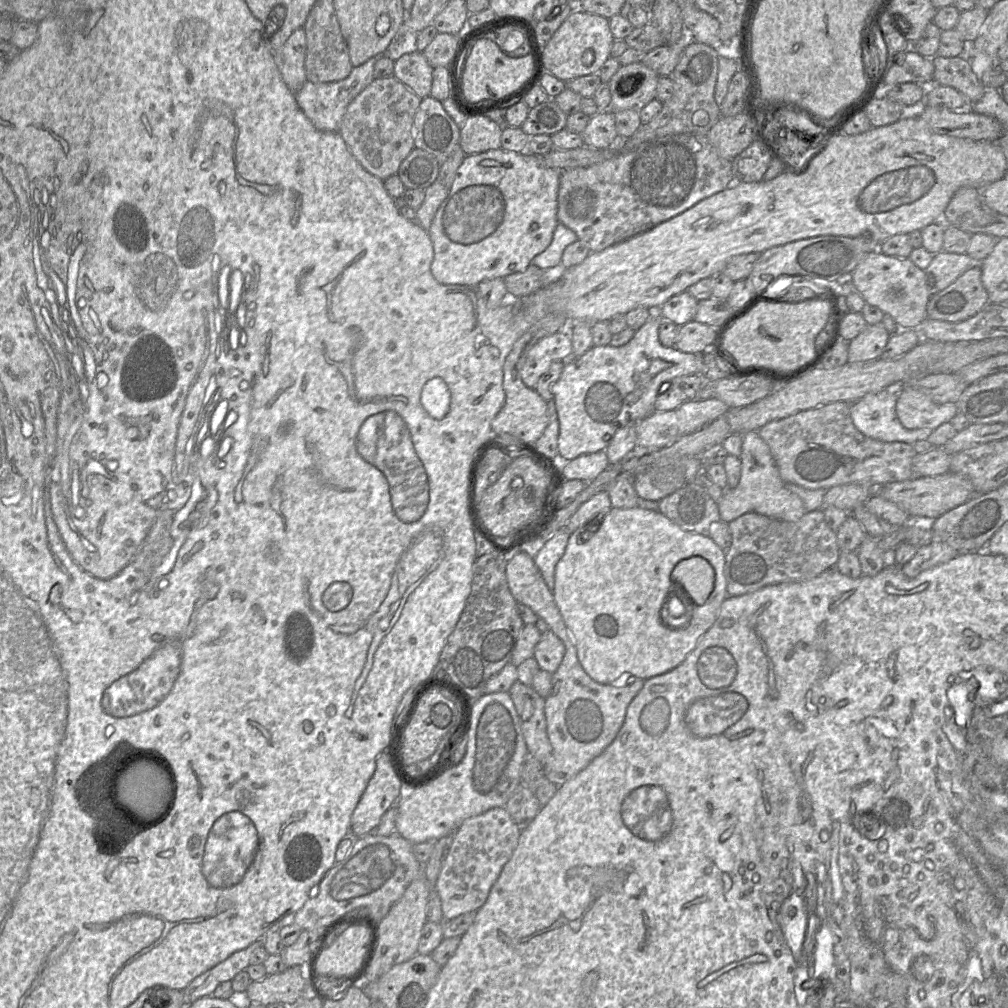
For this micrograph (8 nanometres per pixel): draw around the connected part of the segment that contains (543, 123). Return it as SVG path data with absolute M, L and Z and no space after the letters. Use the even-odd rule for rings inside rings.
M554 99L530 109L521 129L528 136L549 135L566 129L567 115L559 108Z

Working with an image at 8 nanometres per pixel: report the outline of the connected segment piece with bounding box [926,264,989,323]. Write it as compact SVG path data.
M980 264L975 265L948 287L932 294L928 301L926 317L956 323L977 314L989 303L981 274Z

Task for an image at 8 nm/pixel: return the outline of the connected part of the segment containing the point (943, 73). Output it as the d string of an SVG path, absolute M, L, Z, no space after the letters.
M965 56L932 58L934 65L933 84L950 86L963 94L968 103L975 103L984 94L979 81Z

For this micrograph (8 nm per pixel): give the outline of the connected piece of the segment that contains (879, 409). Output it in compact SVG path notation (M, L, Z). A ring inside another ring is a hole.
M903 385L884 389L877 393L867 394L850 404L850 416L855 427L864 435L884 442L905 442L914 444L919 440L927 440L929 435L943 423L948 423L958 413L955 403L936 405L931 419L921 428L909 430L903 427L896 413L896 403Z

